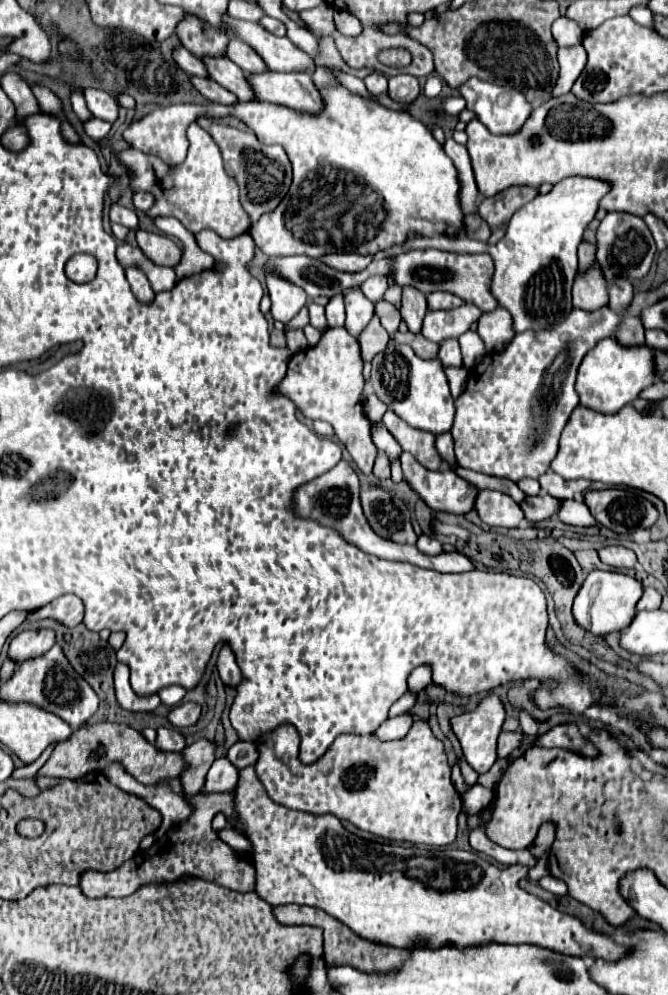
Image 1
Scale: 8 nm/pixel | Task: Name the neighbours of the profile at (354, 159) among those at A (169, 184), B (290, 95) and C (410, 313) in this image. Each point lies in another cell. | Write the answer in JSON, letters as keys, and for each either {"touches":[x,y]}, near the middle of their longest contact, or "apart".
{"A":{"touches":[161,159]},"B":{"touches":[292,108]},"C":"apart"}

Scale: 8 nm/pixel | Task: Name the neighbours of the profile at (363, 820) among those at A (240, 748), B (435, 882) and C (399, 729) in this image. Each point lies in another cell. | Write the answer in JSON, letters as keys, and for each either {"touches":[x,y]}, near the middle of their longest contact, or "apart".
{"A":{"touches":[257,752]},"B":{"touches":[286,806]},"C":{"touches":[396,738]}}

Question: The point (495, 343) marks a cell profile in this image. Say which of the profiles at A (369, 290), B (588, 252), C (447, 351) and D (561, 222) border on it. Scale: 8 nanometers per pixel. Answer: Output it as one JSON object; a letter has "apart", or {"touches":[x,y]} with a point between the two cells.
{"A":"apart","B":"apart","C":"apart","D":{"touches":[511,317]}}

